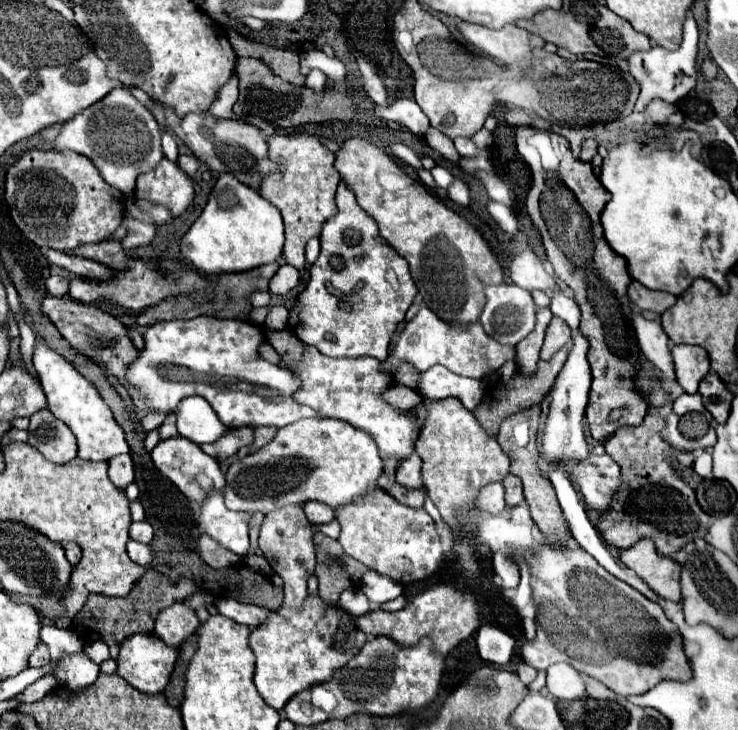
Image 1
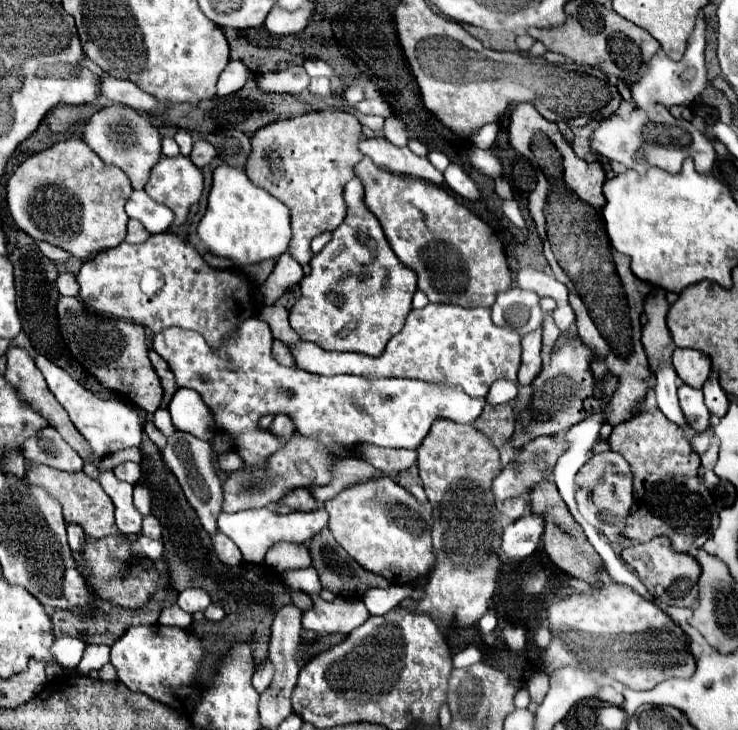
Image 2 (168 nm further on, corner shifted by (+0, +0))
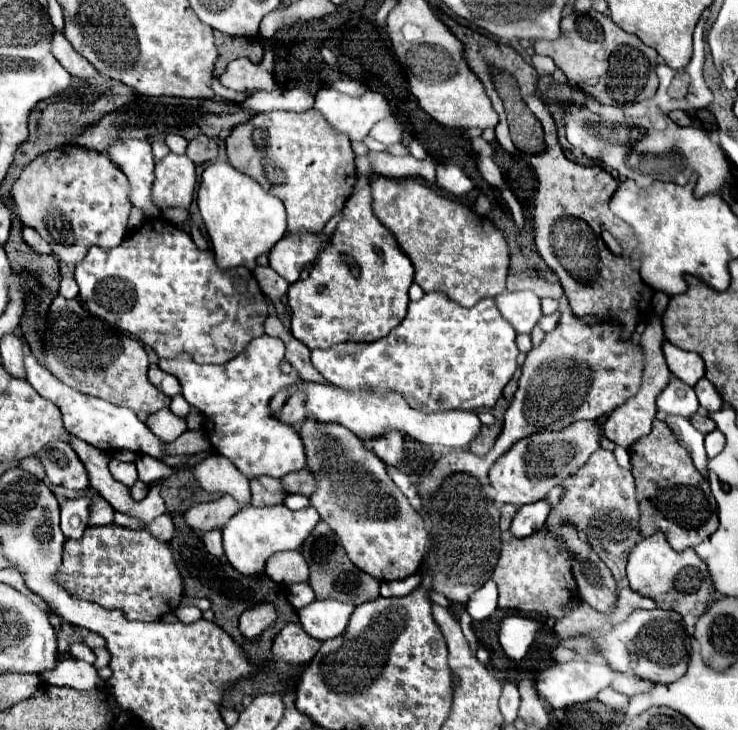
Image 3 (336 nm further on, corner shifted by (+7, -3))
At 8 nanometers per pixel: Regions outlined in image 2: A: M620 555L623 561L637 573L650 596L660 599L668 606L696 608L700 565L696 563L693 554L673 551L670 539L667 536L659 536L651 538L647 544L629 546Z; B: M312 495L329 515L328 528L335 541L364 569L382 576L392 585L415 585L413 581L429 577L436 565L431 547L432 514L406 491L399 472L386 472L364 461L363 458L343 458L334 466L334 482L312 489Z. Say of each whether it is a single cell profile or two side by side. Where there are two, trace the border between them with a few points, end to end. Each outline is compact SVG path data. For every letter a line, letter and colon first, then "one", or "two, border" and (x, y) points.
A: one
B: two, border (402, 485), (387, 477), (372, 478), (348, 486), (323, 505)

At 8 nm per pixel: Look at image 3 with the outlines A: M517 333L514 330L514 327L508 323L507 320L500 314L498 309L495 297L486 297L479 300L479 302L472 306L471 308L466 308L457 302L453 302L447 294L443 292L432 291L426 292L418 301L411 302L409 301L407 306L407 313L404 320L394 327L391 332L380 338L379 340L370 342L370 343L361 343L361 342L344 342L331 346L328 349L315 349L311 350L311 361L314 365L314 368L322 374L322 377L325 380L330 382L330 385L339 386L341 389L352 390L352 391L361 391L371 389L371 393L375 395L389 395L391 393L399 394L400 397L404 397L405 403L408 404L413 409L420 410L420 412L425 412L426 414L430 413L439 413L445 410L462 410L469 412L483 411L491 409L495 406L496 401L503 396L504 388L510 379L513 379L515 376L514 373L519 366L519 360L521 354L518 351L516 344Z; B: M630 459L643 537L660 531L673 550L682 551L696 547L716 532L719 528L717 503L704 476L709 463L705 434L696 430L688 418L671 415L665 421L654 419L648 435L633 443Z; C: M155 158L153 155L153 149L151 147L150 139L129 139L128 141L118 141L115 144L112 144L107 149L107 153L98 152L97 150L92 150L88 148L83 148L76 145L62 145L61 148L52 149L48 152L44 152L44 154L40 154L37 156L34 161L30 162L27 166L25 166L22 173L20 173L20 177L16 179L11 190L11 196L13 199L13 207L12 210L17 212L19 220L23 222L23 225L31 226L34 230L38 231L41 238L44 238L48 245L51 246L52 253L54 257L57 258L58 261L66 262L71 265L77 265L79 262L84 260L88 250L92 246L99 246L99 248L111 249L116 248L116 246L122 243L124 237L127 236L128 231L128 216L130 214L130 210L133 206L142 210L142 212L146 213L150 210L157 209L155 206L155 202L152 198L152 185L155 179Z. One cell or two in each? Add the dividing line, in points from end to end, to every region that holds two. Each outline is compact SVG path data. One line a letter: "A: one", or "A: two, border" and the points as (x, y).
A: one
B: two, border (665, 421), (675, 439), (689, 454), (693, 465), (703, 474)
C: two, border (107, 153), (106, 156), (127, 179), (129, 183), (129, 199), (133, 205)

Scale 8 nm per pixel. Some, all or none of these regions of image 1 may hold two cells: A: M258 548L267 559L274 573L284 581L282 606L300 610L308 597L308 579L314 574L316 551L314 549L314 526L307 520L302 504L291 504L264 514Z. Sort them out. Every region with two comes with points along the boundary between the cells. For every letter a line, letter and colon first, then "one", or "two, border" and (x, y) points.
A: one

